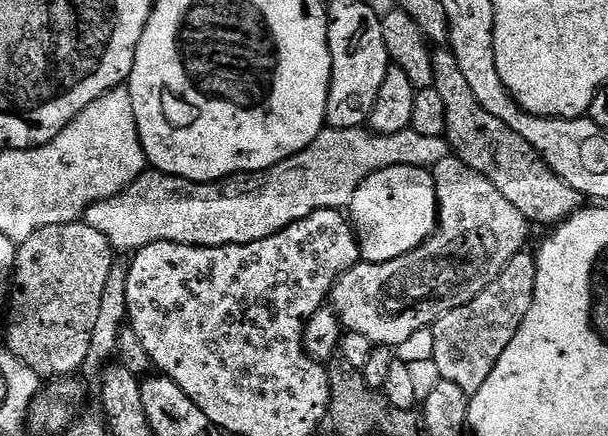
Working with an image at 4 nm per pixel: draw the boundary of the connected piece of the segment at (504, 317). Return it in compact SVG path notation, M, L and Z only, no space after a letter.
M527 251L518 253L513 255L513 259L509 259L509 267L505 267L505 271L501 271L501 275L497 275L497 279L493 279L493 283L489 283L489 287L485 287L481 295L477 295L477 299L465 303L465 307L457 307L441 315L441 319L433 326L433 355L442 380L457 383L457 387L461 387L461 391L469 395L485 387L485 379L489 379L493 367L497 367L497 359L501 359L505 347L509 347L513 335L517 335L521 323L525 323L529 307L533 307L536 283L537 267L534 256Z

